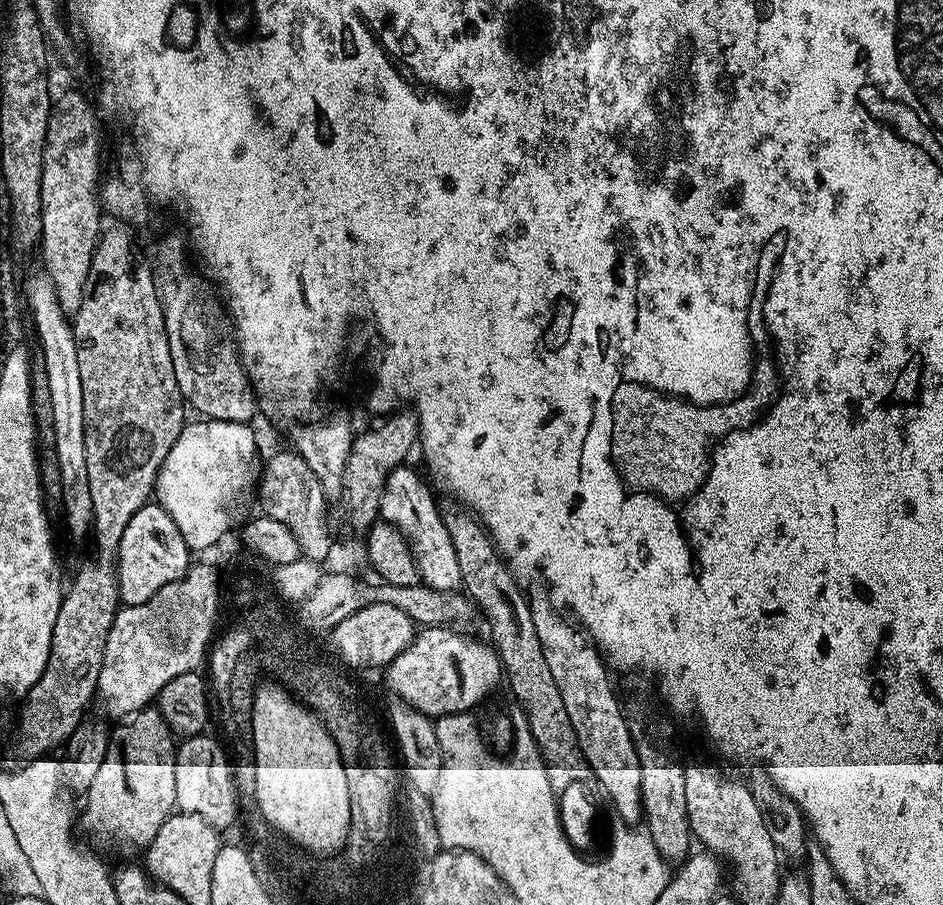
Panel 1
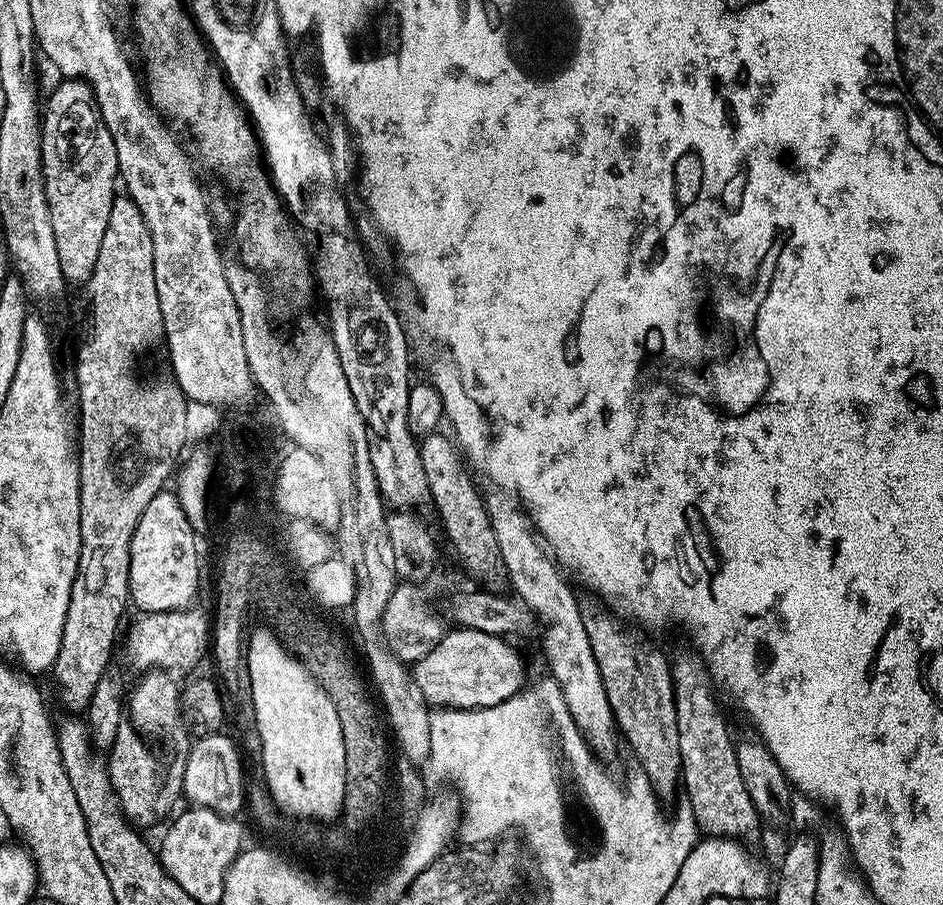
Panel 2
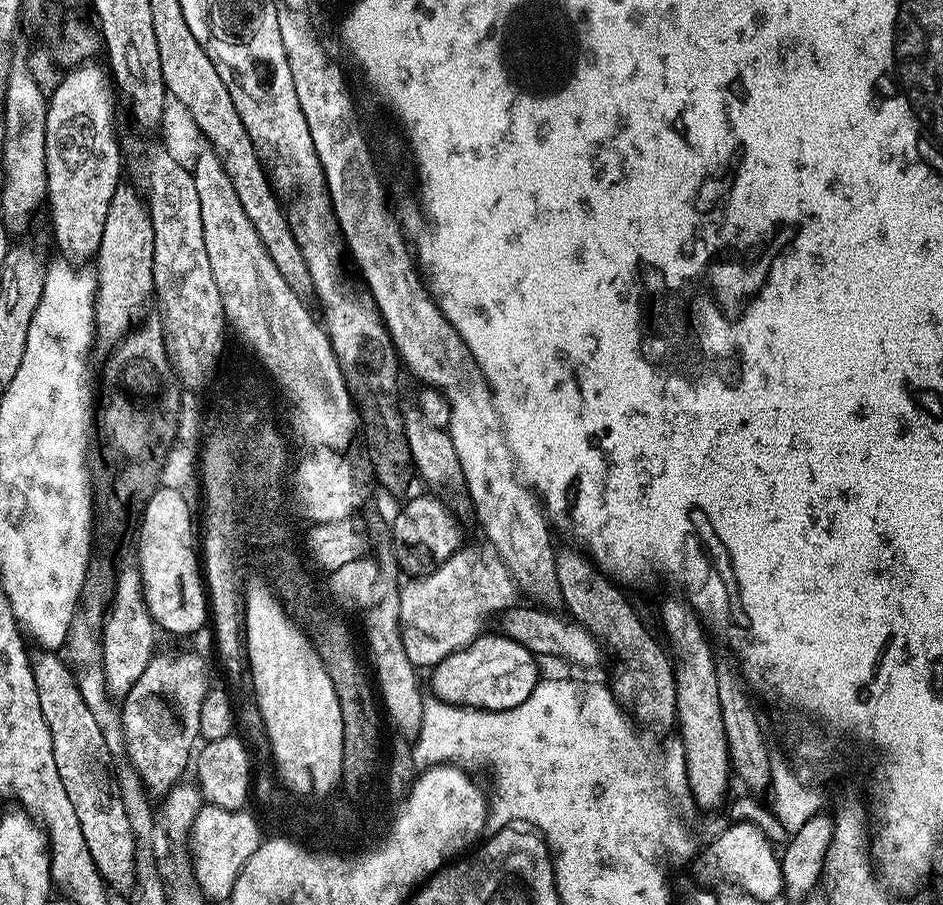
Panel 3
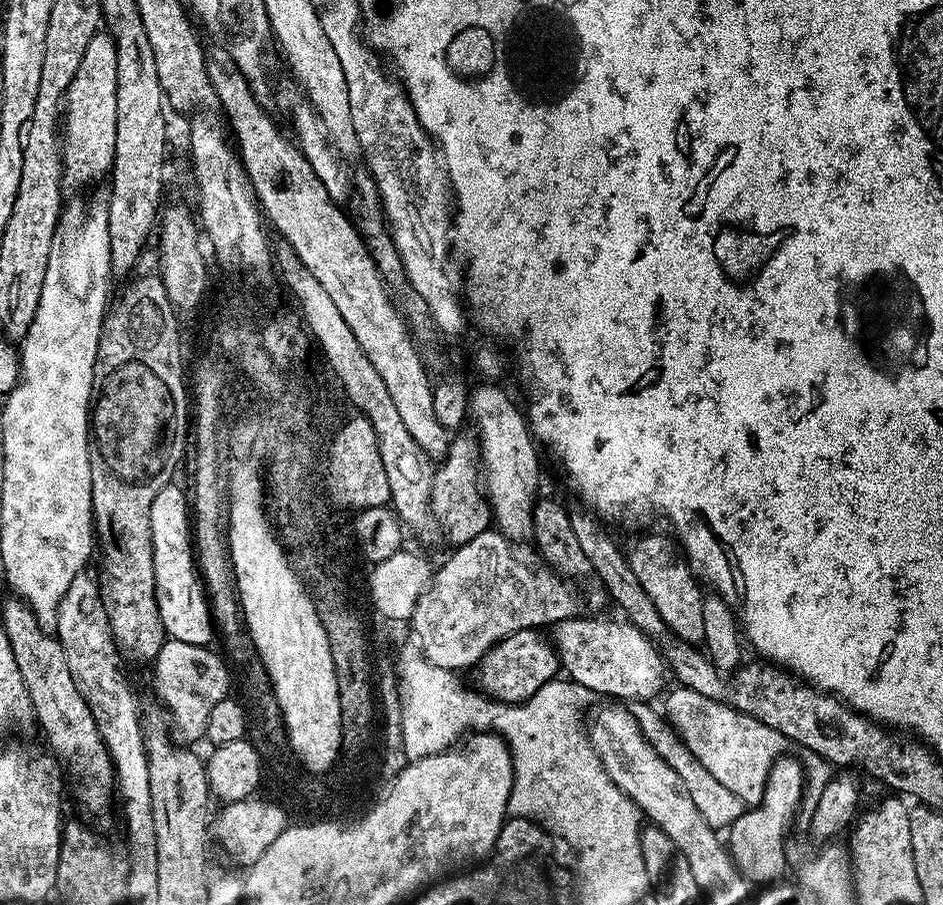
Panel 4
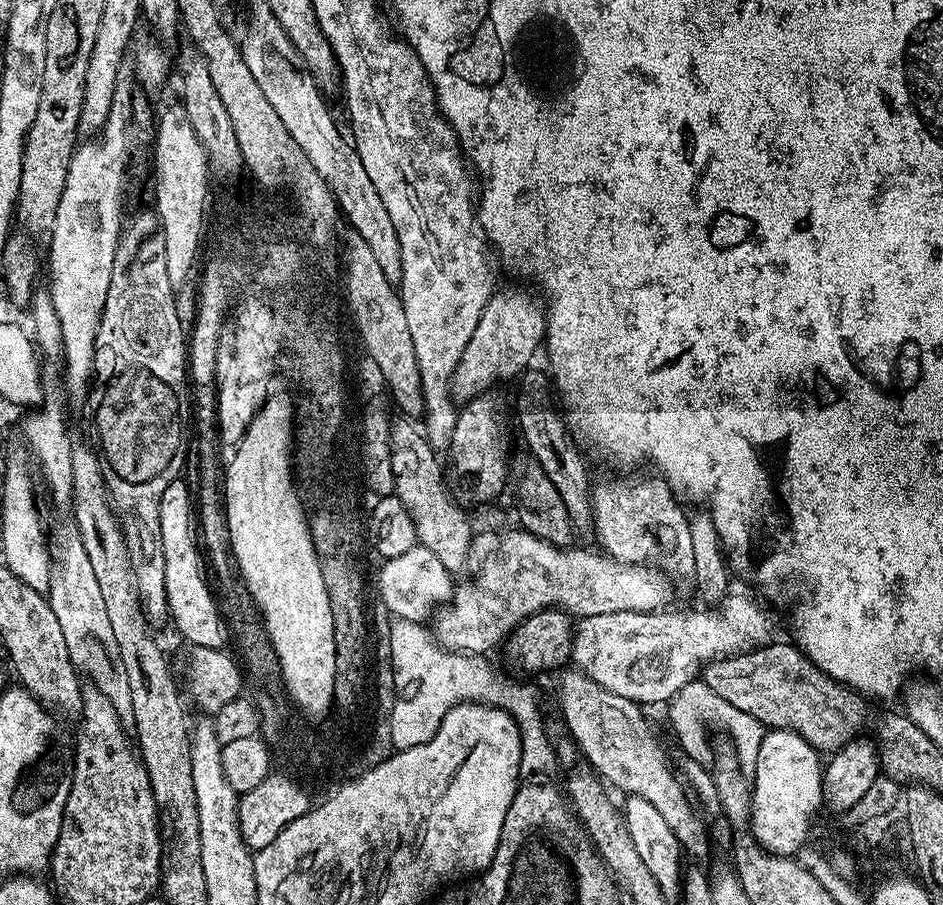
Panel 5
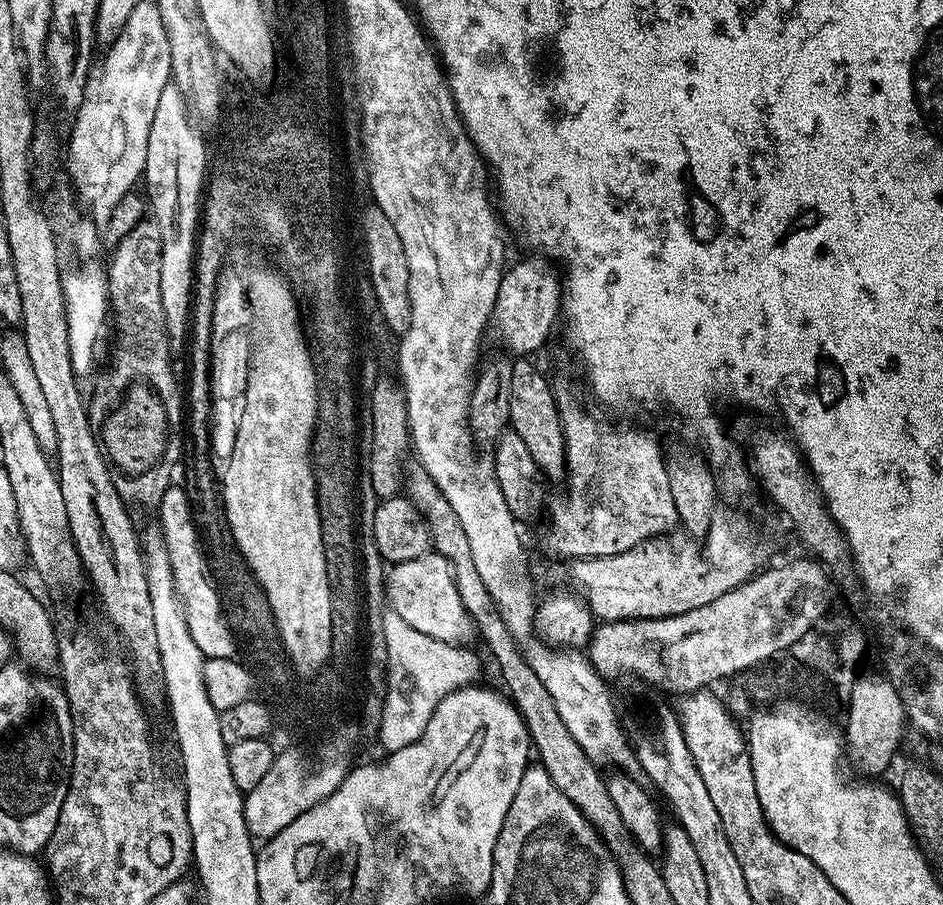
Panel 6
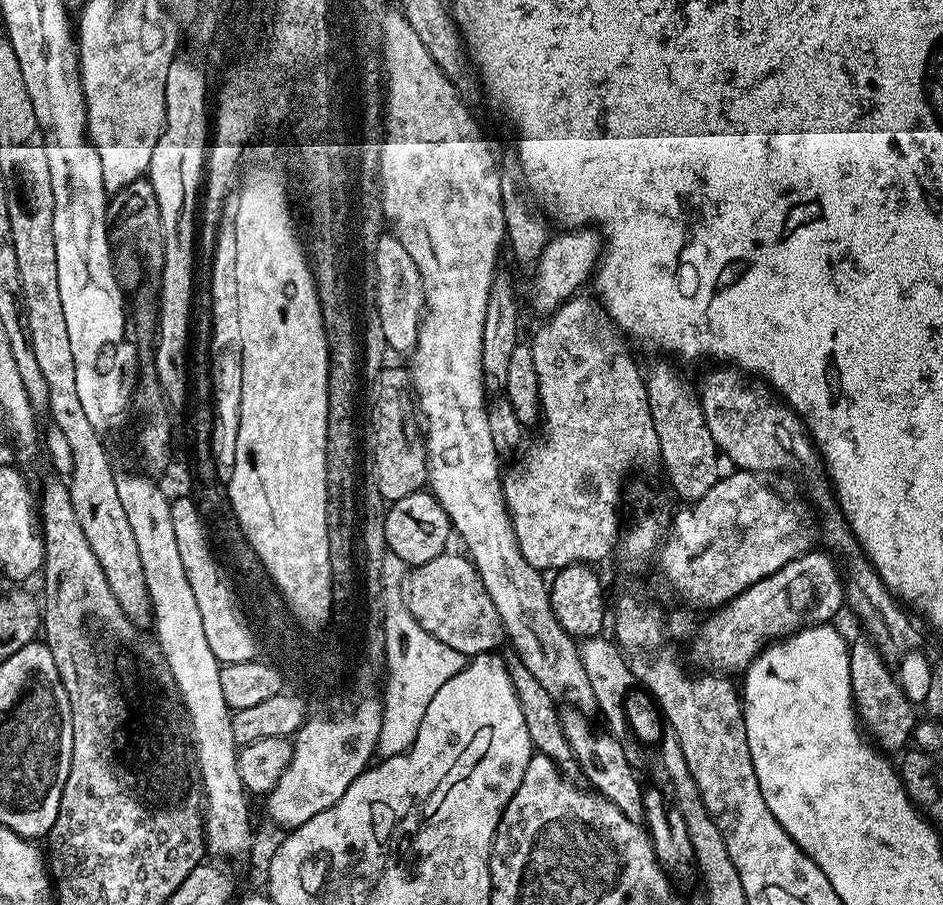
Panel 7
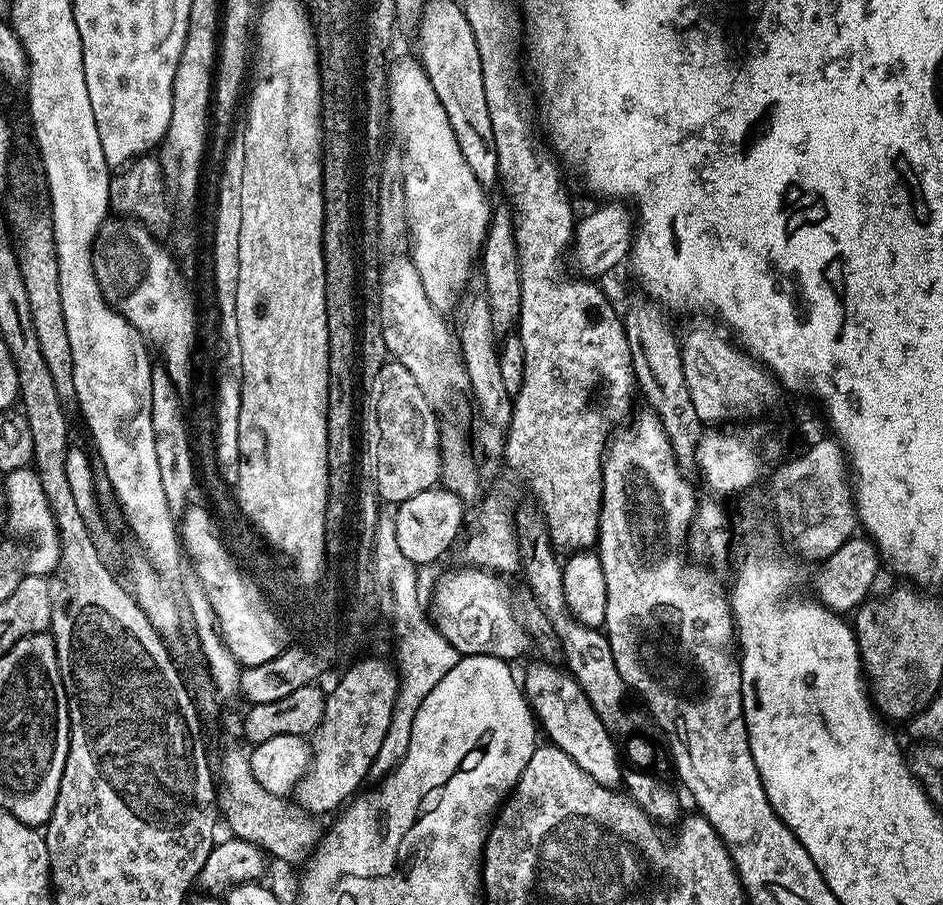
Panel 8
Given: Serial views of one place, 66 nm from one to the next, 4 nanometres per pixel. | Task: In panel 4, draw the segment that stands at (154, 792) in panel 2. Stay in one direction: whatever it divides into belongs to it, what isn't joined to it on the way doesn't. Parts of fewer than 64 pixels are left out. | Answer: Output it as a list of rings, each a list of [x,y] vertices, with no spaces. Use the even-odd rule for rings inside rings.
[[[168,638],[165,639],[162,650],[158,650],[151,665],[152,684],[156,687],[155,699],[166,709],[175,735],[184,742],[192,742],[188,740],[196,740],[199,736],[201,739],[208,731],[210,710],[230,696],[229,665],[221,653],[220,657],[218,653],[211,652],[212,650],[203,644],[191,644]]]

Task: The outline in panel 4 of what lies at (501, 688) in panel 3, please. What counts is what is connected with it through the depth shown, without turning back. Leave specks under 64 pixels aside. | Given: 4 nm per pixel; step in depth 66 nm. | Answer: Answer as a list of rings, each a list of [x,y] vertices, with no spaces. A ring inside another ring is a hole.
[[[523,628],[497,641],[479,657],[479,664],[479,691],[485,696],[491,696],[493,700],[501,700],[503,704],[518,704],[529,700],[543,684],[557,679],[561,671],[560,659],[552,640],[543,631],[534,628]]]

